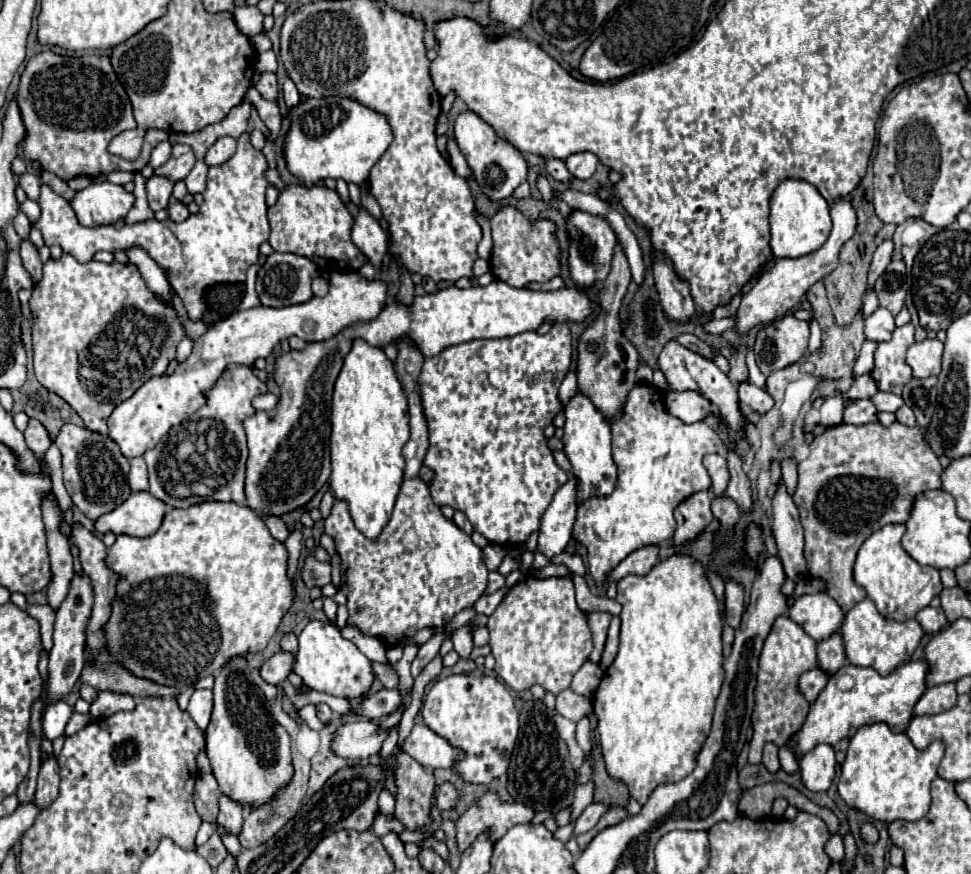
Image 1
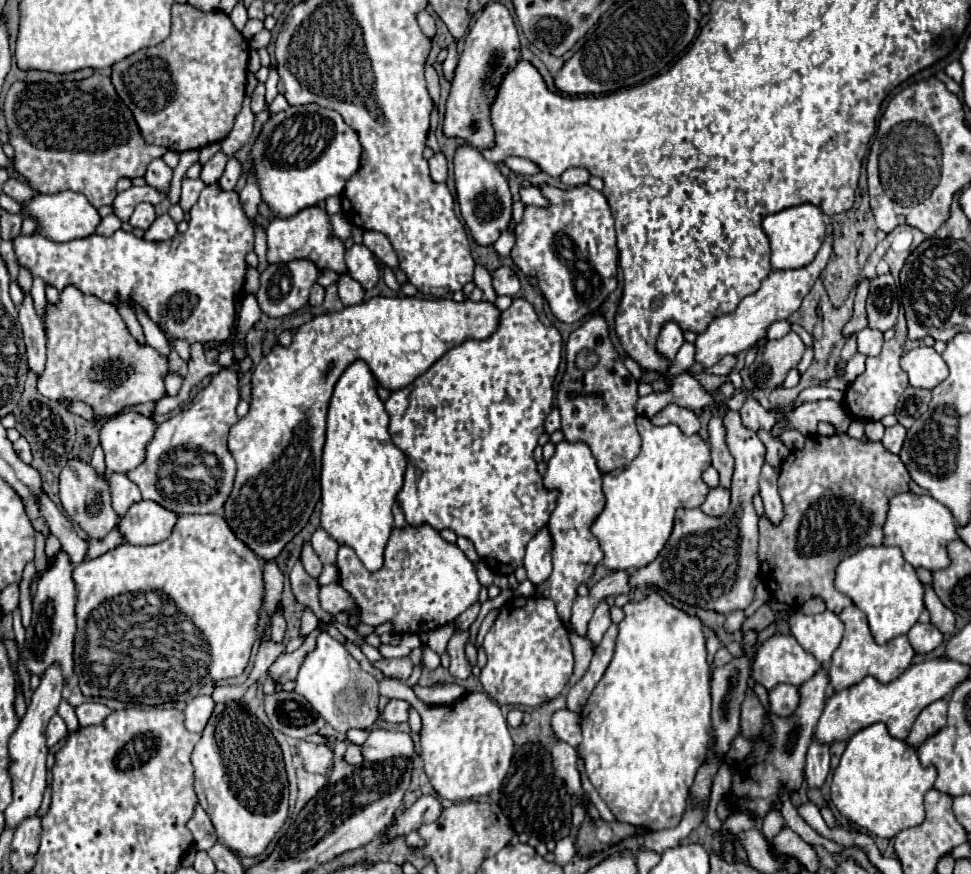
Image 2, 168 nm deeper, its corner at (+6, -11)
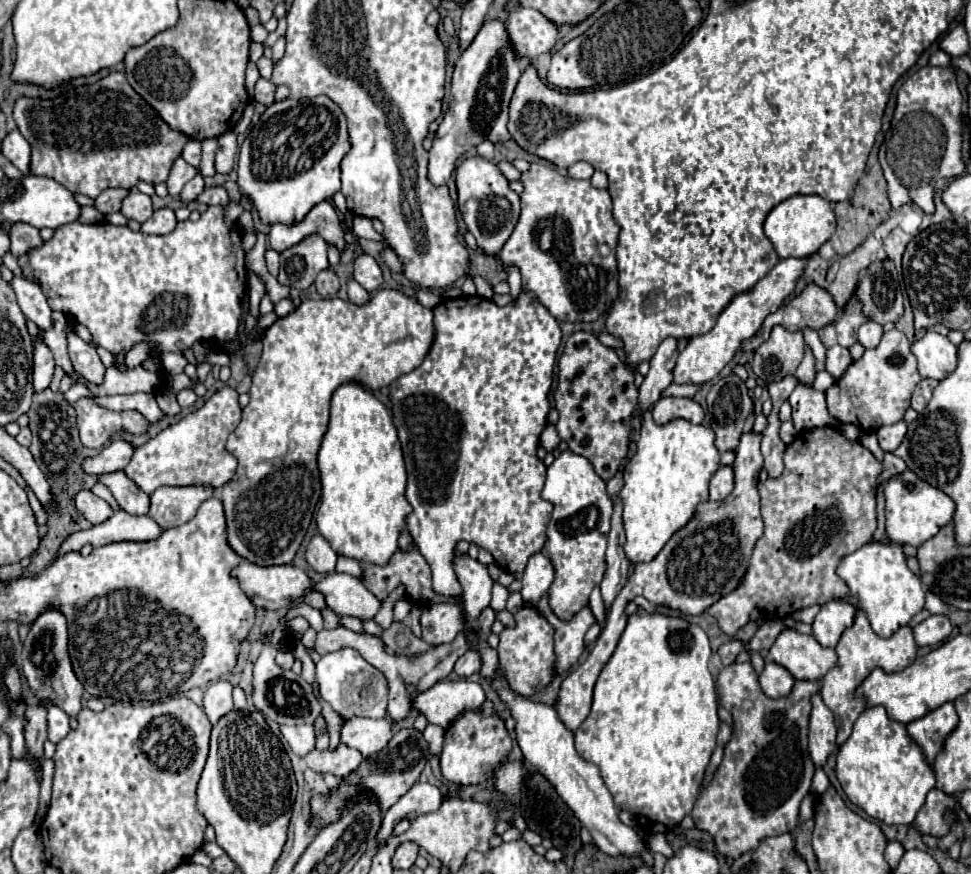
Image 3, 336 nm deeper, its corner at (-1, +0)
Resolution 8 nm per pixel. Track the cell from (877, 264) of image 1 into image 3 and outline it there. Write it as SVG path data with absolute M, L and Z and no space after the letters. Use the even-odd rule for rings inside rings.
M850 301L850 305L846 305L844 315L834 323L836 325L836 335L838 335L838 343L842 347L850 347L856 343L856 333L858 327L866 321L866 317L862 317L862 305L858 305L858 301Z

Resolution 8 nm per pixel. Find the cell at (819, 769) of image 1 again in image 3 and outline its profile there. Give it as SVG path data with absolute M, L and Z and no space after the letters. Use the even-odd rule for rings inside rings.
M812 695L812 711L810 711L810 729L808 729L808 747L810 757L816 767L826 763L826 757L836 746L837 727L834 725L834 715L822 703L822 697Z

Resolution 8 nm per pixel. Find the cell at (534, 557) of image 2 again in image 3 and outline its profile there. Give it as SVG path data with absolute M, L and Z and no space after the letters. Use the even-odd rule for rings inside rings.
M542 553L530 557L522 575L522 589L520 589L524 605L536 607L540 597L548 591L552 579L554 579L554 567L550 565L550 559L542 557Z

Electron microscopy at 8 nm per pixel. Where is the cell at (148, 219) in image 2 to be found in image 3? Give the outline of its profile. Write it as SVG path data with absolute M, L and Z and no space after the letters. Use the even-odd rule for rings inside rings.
M132 189L124 201L122 201L122 207L120 207L120 213L128 219L134 219L138 223L144 223L146 219L152 217L154 209L152 209L152 199L144 193L140 193L138 189Z

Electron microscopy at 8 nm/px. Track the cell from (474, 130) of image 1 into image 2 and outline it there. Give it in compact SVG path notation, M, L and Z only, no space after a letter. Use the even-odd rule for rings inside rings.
M463 144L457 148L453 164L455 164L455 186L459 188L457 198L461 206L461 216L477 244L481 246L493 244L499 238L501 230L505 230L507 224L511 222L513 198L511 198L509 182L499 172L499 168L493 162L487 162L483 154L471 144Z

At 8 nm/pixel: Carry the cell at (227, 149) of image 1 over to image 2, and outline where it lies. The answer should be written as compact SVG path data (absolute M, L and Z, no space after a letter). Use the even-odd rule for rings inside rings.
M217 152L207 164L203 164L203 168L201 168L201 180L205 184L217 182L223 176L223 170L225 170L225 164L227 164L229 158L231 156L227 156L225 152Z

